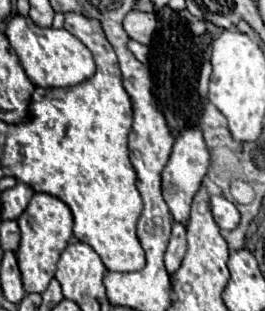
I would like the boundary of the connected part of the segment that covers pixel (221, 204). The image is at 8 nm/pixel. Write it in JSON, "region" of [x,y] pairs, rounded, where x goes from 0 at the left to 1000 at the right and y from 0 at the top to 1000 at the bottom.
{"region":[[[792,630],[792,669],[800,669],[800,688],[808,688],[815,720],[838,740],[883,740],[898,727],[906,682],[883,662],[883,650],[853,643],[845,630]]]}

